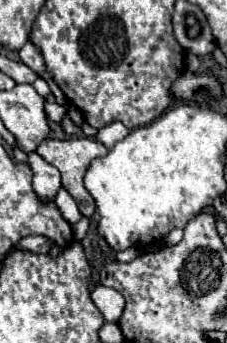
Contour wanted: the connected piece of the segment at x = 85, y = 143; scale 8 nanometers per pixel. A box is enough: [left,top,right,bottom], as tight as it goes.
[37,138,109,218]

